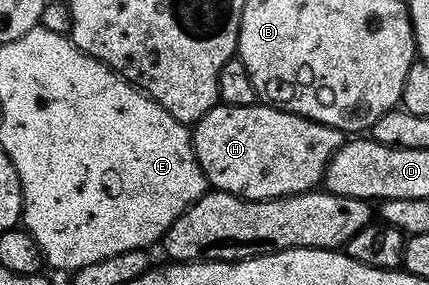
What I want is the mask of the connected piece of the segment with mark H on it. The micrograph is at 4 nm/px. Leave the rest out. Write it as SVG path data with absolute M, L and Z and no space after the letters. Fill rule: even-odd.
M216 105L194 124L191 131L195 156L208 184L214 190L224 191L242 199L280 199L286 195L299 195L302 191L316 190L323 183L323 174L327 172L329 161L344 141L344 132L337 130L336 127L270 105L250 107Z

